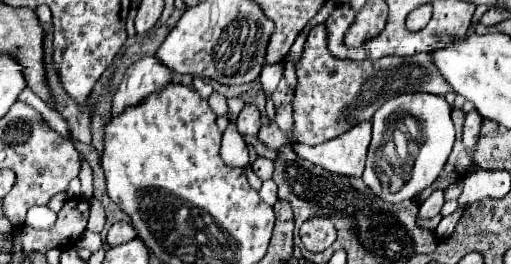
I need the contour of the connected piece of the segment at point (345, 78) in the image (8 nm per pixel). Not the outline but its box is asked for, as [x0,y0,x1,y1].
[260,25,454,149]

